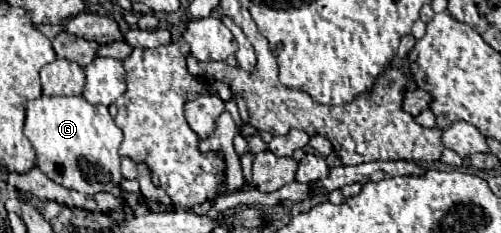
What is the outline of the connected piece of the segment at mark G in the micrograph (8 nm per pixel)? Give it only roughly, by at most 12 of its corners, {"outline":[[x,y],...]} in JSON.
{"outline":[[85,97],[27,103],[37,167],[79,193],[123,179],[121,129]]}

